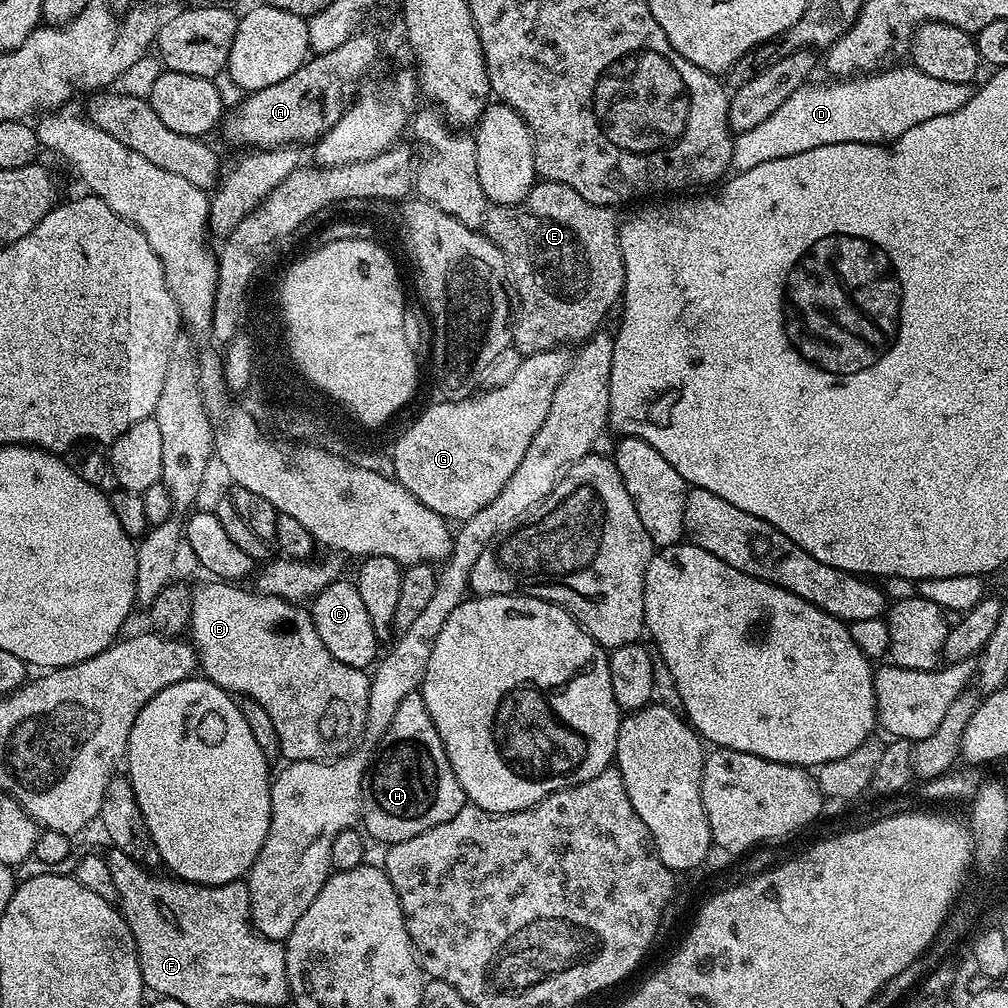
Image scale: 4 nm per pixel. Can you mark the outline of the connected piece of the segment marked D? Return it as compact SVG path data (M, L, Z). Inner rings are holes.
M915 66L883 72L849 82L832 82L826 88L805 86L790 94L790 98L786 98L766 122L754 126L754 130L739 133L733 139L735 171L754 170L754 166L762 162L802 154L823 144L884 144L922 122L930 122L930 118L942 118L942 114L966 106L970 95L969 85L942 82Z

